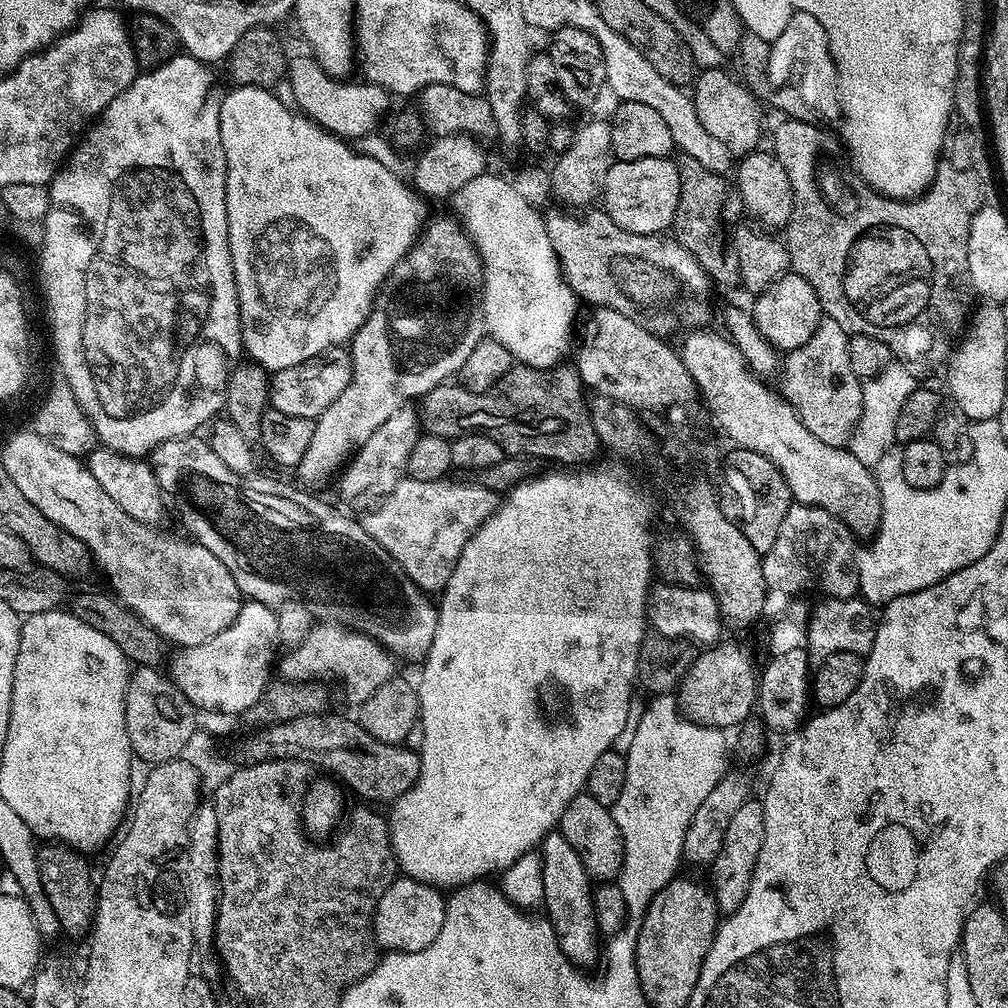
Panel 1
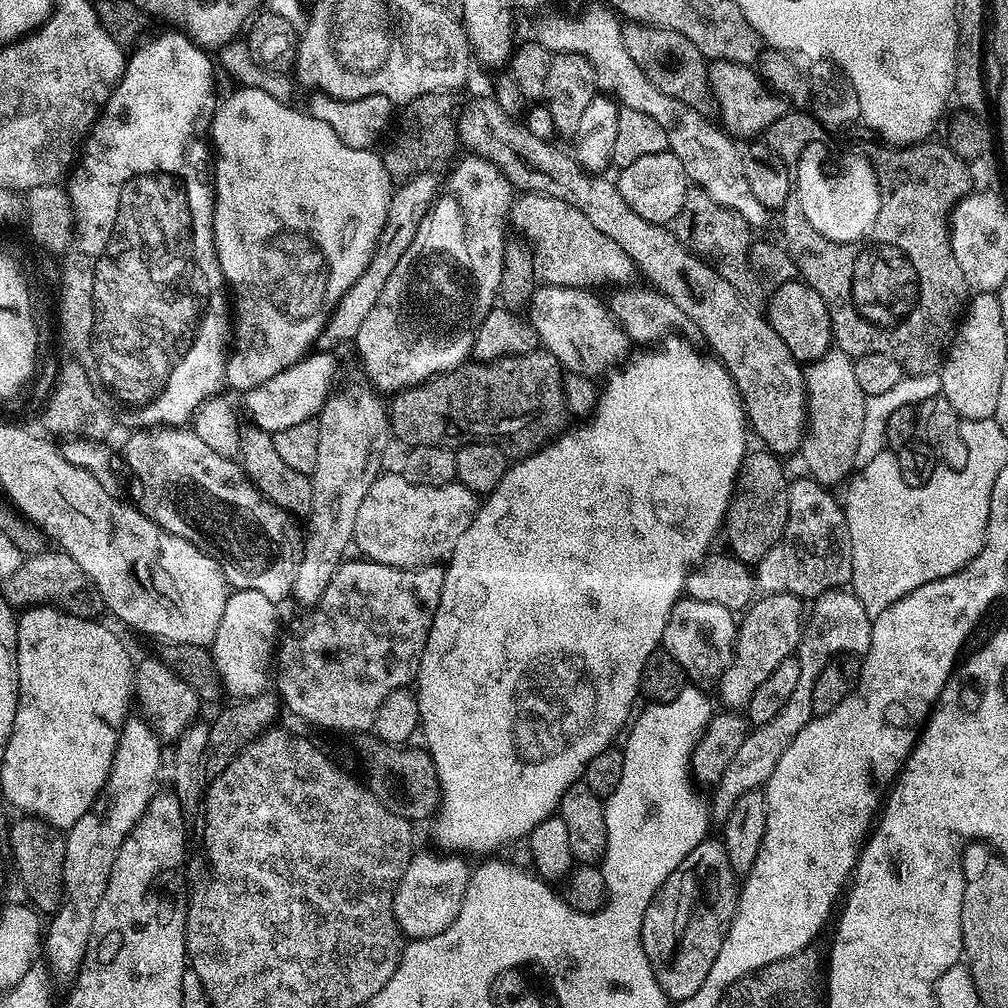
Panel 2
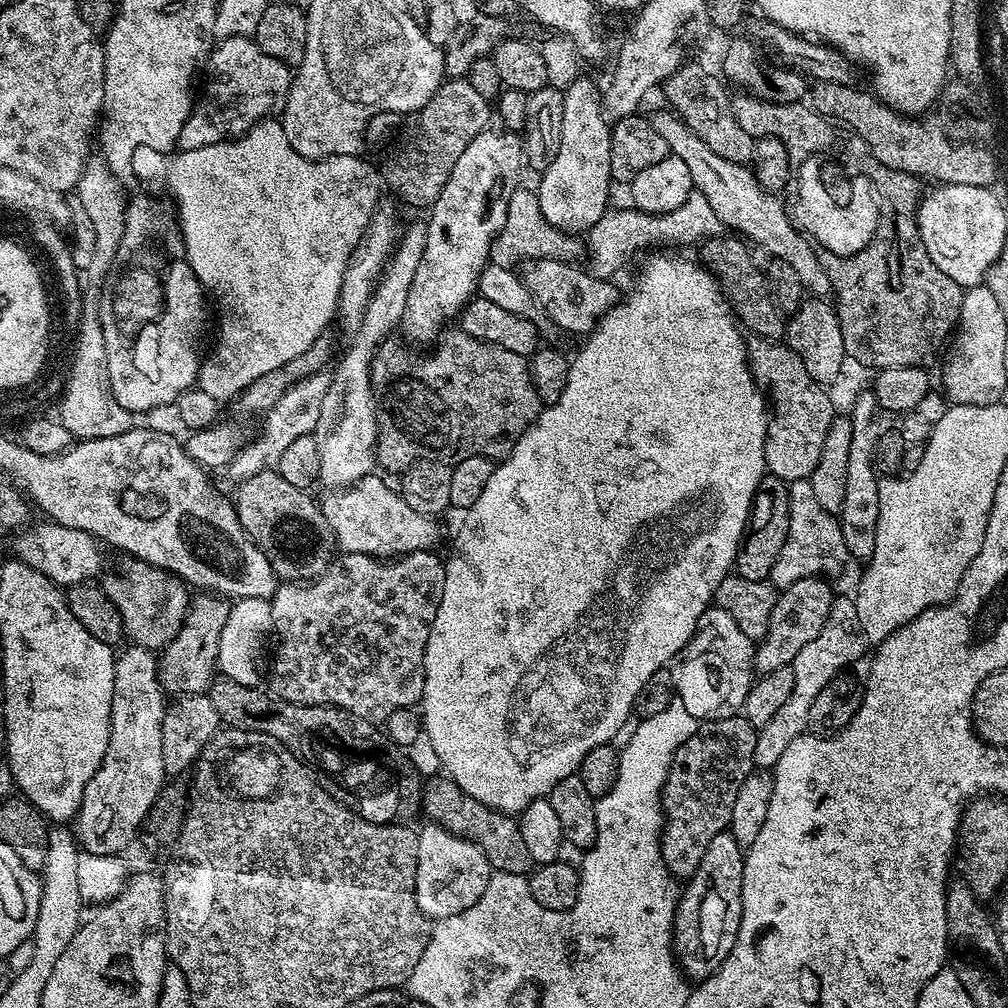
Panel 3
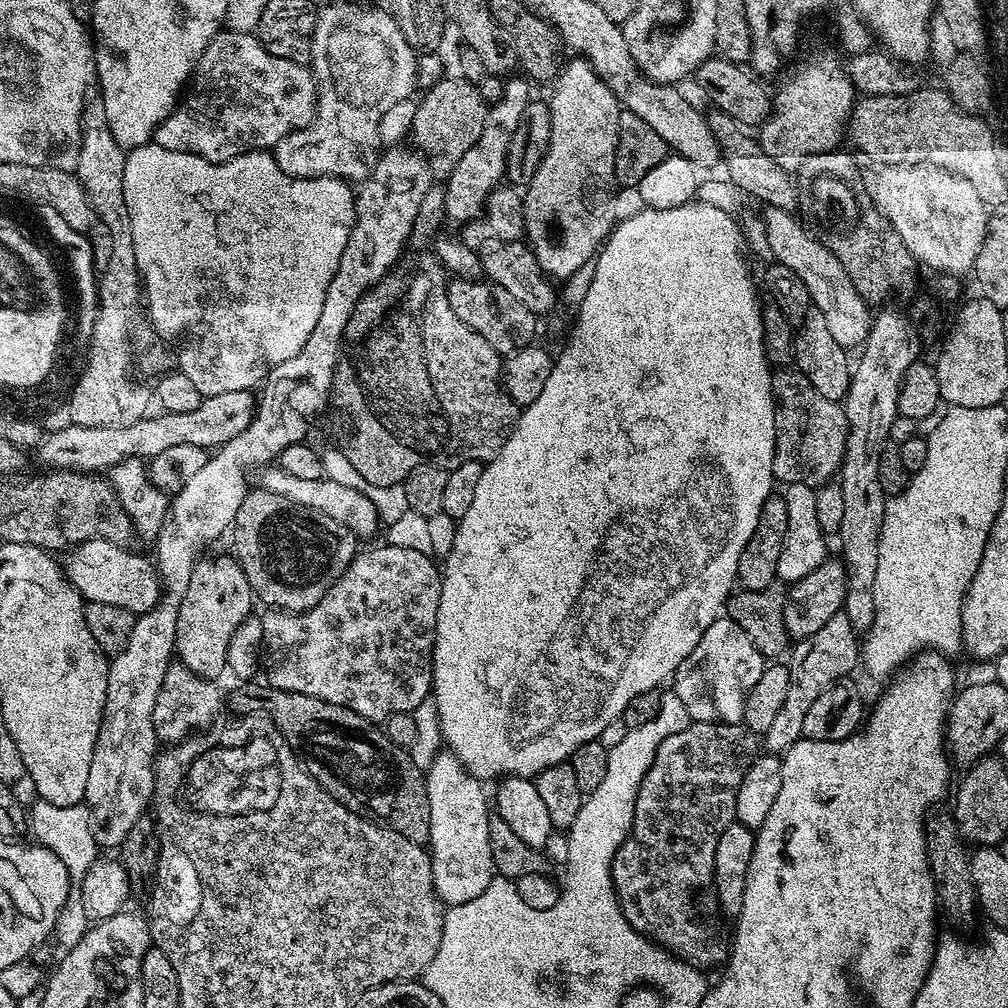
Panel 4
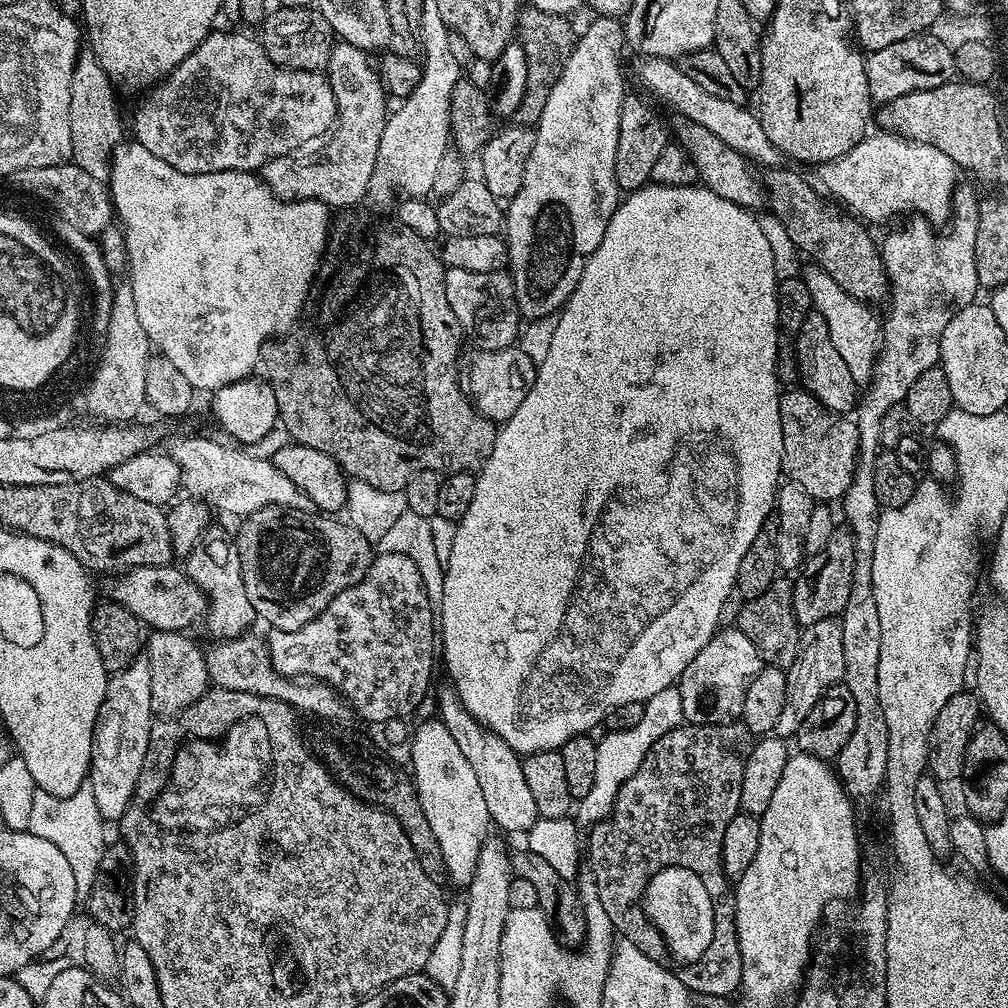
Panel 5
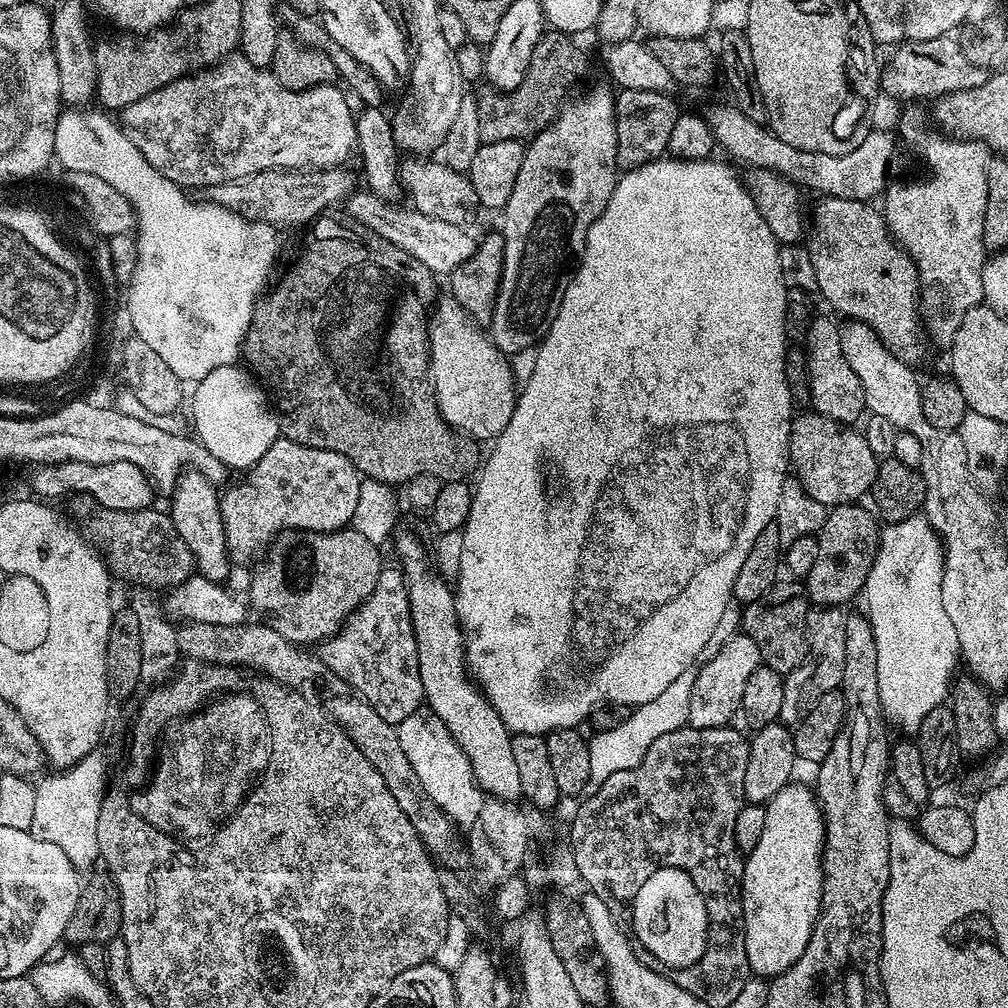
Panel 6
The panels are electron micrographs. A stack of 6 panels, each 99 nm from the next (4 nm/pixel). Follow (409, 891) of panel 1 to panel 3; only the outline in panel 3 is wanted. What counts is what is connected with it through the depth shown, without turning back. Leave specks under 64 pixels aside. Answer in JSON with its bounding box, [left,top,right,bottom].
[416,822,494,922]

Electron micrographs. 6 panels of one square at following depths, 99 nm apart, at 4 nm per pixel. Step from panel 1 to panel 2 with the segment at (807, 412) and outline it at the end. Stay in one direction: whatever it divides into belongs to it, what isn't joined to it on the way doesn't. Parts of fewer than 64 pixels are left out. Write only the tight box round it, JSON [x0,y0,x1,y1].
[802,350,864,486]

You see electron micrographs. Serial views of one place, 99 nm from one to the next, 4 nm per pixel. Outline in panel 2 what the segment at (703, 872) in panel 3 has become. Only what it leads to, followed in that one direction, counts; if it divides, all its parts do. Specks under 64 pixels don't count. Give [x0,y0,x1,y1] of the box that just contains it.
[640,838,737,1001]

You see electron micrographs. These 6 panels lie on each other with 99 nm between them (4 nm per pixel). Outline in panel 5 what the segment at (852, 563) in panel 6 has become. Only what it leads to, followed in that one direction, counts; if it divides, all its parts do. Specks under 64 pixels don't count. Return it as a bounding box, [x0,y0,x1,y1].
[792,530,855,626]

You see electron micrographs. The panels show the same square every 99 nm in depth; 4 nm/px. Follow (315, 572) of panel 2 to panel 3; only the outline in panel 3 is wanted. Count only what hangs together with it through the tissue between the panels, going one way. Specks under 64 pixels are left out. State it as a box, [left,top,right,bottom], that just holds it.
[314,219,427,490]

